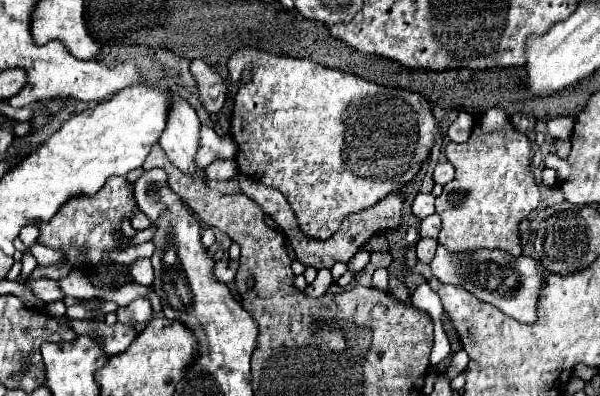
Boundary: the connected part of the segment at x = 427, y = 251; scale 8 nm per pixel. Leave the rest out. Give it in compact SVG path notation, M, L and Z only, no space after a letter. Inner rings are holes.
M421 238L415 246L415 252L417 252L417 260L429 264L435 256L435 248L437 248L437 240L433 238Z

